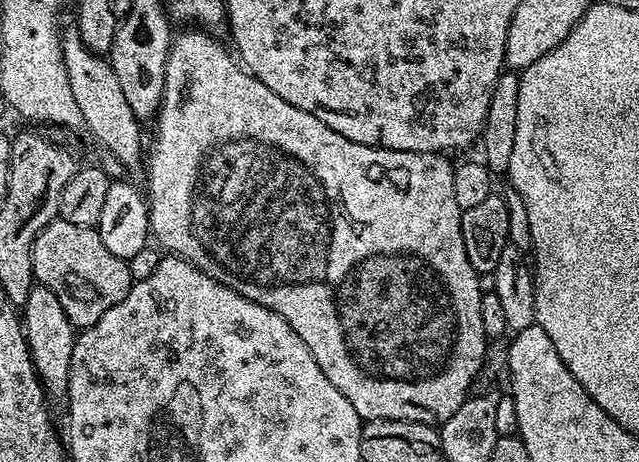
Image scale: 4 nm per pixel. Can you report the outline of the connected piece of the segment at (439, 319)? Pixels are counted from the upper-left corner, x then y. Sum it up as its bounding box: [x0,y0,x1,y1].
[146,28,490,427]

